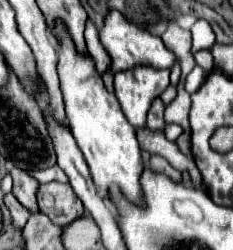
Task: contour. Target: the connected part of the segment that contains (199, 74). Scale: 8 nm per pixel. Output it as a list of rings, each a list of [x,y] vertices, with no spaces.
[[[194,66],[194,70],[186,76],[186,92],[196,92],[200,86],[202,86],[202,82],[206,80],[206,72],[200,68],[200,66]]]

